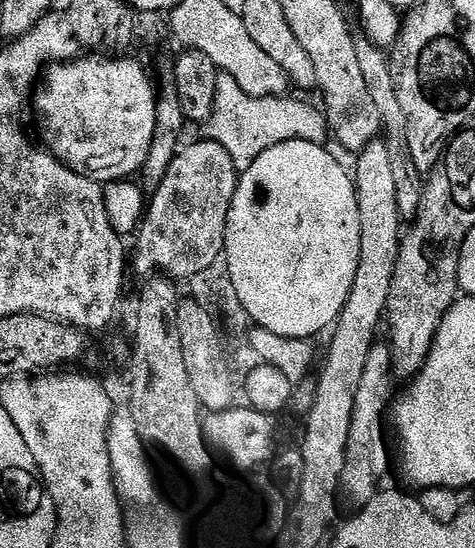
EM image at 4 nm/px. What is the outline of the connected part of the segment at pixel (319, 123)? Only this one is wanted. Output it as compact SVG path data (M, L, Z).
M221 73L214 108L210 118L200 128L203 139L218 142L230 154L237 171L240 172L248 169L271 146L281 145L284 141L306 141L325 145L330 133L323 111L292 99L290 96L254 98L246 94L234 78Z

